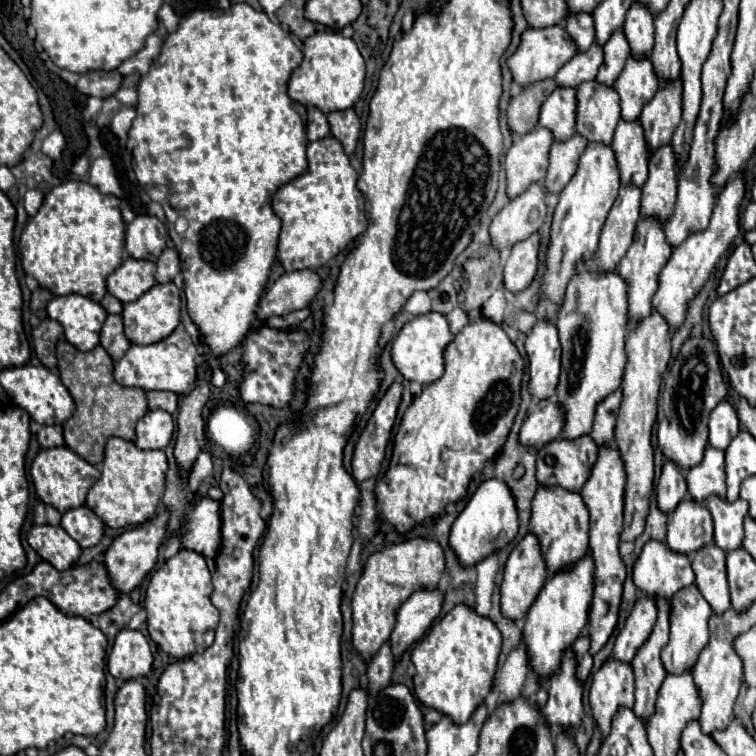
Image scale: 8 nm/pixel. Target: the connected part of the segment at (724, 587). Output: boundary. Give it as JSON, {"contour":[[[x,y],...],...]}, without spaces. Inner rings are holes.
{"contour":[[[710,544],[700,548],[692,556],[692,570],[696,574],[696,586],[706,598],[714,614],[724,614],[730,608],[730,592],[726,580],[726,554]]]}

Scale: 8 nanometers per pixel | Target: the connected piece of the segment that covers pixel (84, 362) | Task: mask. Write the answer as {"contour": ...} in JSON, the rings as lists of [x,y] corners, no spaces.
{"contour":[[[62,340],[58,342],[56,356],[60,380],[68,386],[68,392],[76,402],[72,418],[64,422],[64,442],[72,452],[96,466],[104,458],[104,444],[108,438],[118,436],[130,442],[134,440],[134,426],[148,410],[146,394],[140,388],[126,388],[114,382],[112,358],[102,346],[96,346],[90,352],[80,352],[70,342]]]}

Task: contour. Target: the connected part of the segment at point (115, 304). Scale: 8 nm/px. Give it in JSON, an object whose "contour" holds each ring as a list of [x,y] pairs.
{"contour":[[[106,294],[102,300],[100,300],[100,306],[104,306],[104,310],[108,314],[122,314],[122,302],[116,300],[112,294]]]}

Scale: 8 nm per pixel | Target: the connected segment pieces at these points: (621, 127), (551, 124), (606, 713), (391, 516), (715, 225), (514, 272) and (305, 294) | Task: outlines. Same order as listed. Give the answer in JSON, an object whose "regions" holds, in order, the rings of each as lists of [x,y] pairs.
{"regions":[[[[620,120],[612,138],[612,150],[618,158],[618,170],[622,184],[634,184],[642,186],[648,178],[648,140],[644,138],[644,128],[640,126],[640,120]]],[[[558,86],[542,104],[540,126],[552,130],[554,140],[566,140],[576,132],[576,90]]],[[[606,660],[604,666],[592,676],[592,686],[590,686],[590,708],[592,708],[594,722],[602,732],[602,740],[608,736],[610,724],[612,724],[614,716],[616,716],[616,710],[620,710],[620,706],[624,706],[624,708],[634,706],[634,674],[632,674],[632,666],[616,662],[616,660]]],[[[482,314],[476,320],[470,320],[468,326],[464,326],[446,346],[444,366],[446,370],[442,378],[426,384],[422,394],[416,396],[406,410],[394,436],[390,468],[376,486],[380,520],[390,522],[398,532],[408,532],[424,518],[432,518],[442,512],[448,502],[458,502],[464,498],[470,478],[482,470],[486,460],[494,458],[502,450],[522,400],[520,384],[524,374],[524,358],[508,338],[506,330]]],[[[742,178],[730,180],[718,194],[718,202],[716,202],[716,208],[712,212],[708,228],[690,234],[680,246],[676,246],[668,264],[660,272],[660,286],[652,298],[652,306],[668,320],[670,326],[680,326],[684,322],[684,312],[688,308],[688,302],[696,296],[696,292],[708,280],[708,276],[714,270],[720,256],[728,250],[728,246],[736,238],[736,234],[738,234],[738,206],[740,206],[742,198],[744,198],[744,180]]],[[[540,232],[512,246],[508,262],[504,266],[504,284],[510,292],[520,292],[530,286],[538,270]]],[[[314,270],[282,274],[262,296],[258,306],[258,320],[266,322],[270,316],[284,316],[306,308],[320,286],[320,278]]]]}

